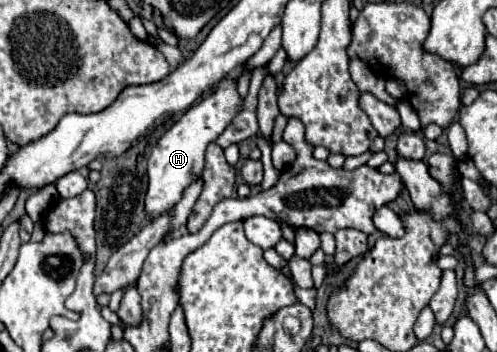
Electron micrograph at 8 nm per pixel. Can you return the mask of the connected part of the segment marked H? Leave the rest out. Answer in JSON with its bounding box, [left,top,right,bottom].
[145,79,241,219]

